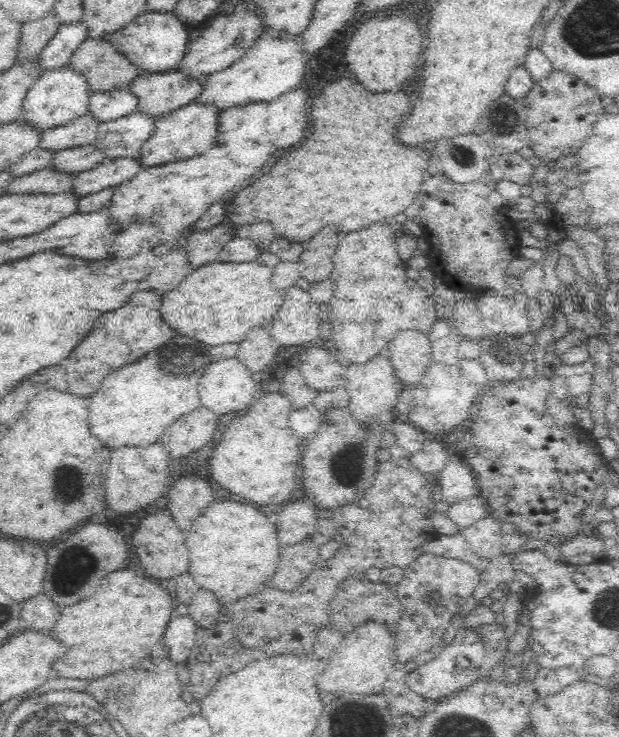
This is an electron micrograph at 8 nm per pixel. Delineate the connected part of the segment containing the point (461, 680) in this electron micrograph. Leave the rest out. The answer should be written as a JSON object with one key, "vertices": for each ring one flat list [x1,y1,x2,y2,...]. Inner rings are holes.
{"vertices":[[493,623,478,630,458,630,455,639,449,646,442,648,438,658,434,659,428,666,416,668,410,673,404,673,400,678,406,682,408,687,424,699,433,699,437,702,446,700,450,694,457,690,466,688,471,682,490,676,494,671,498,660,508,650,508,639,506,639,506,626]]}

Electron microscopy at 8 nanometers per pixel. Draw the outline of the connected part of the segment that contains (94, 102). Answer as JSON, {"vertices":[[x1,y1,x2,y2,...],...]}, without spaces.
{"vertices":[[128,88,95,92,90,98,90,113,106,122,122,118,138,109,138,98]]}

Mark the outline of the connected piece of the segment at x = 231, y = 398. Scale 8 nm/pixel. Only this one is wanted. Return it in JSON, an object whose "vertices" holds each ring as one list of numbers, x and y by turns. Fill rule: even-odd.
{"vertices":[[237,358,218,360,208,366,200,378,202,406,214,414,228,414,246,408,252,402,256,382]]}

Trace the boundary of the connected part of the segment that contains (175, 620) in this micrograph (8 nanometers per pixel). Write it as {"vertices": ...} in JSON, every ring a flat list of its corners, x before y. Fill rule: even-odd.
{"vertices":[[190,613,185,615,174,614,166,627,166,633,163,637,163,642,168,644,171,653,168,659,174,663,187,660,193,651,197,625]]}

